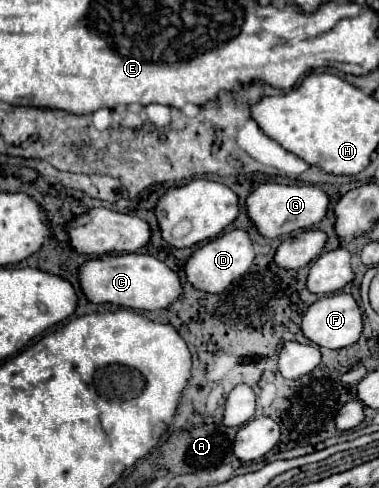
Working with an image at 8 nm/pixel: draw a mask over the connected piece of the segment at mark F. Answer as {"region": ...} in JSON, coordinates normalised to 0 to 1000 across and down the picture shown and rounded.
{"region":[[[910,600],[858,605],[858,609],[836,613],[826,625],[815,625],[815,633],[799,645],[799,662],[794,662],[799,686],[821,703],[831,703],[842,711],[863,711],[863,715],[905,715],[905,711],[937,703],[953,686],[953,674],[958,674],[953,633],[947,633],[942,617]]]}

